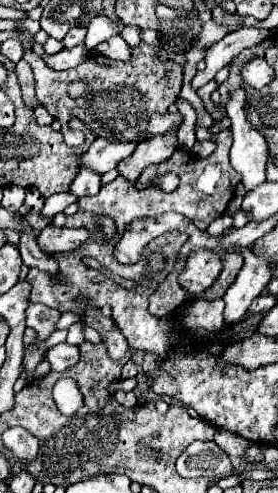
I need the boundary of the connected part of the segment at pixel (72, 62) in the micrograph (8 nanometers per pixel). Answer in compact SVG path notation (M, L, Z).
M18 27L18 31L22 33L32 43L32 50L38 53L44 63L50 67L50 69L56 69L56 71L64 71L64 69L74 69L78 67L82 61L86 61L88 57L88 51L84 45L78 45L74 49L62 49L60 53L56 55L46 55L46 51L42 49L42 45L35 41L35 38L22 27Z

